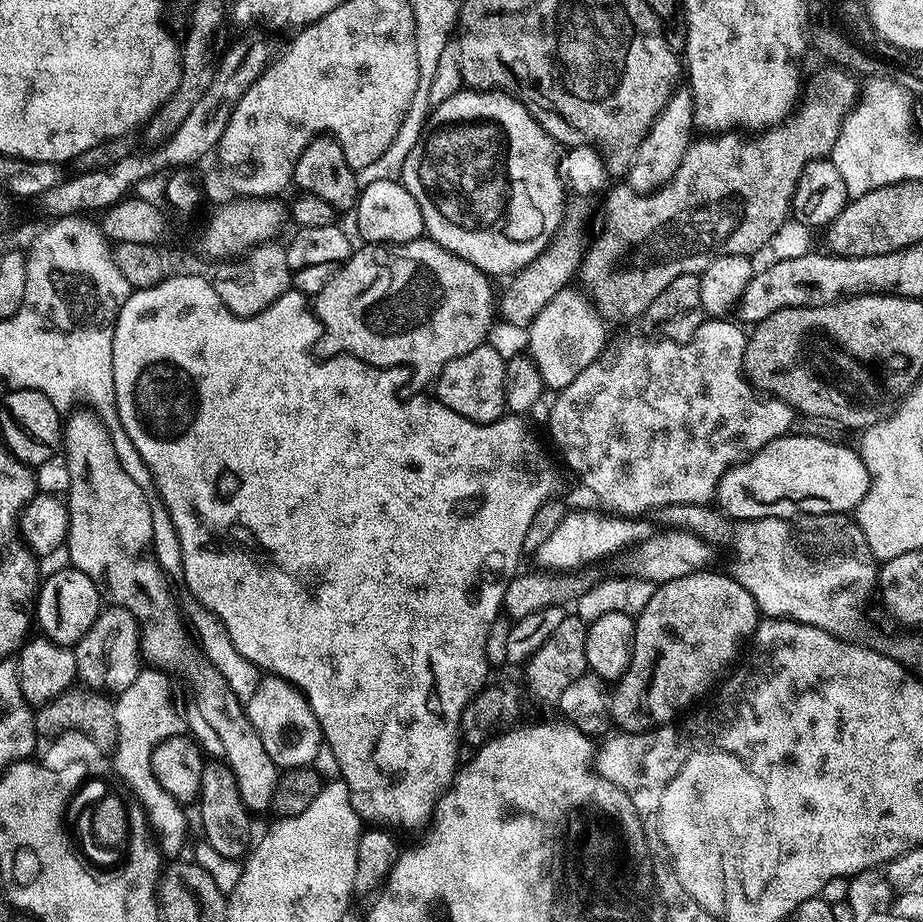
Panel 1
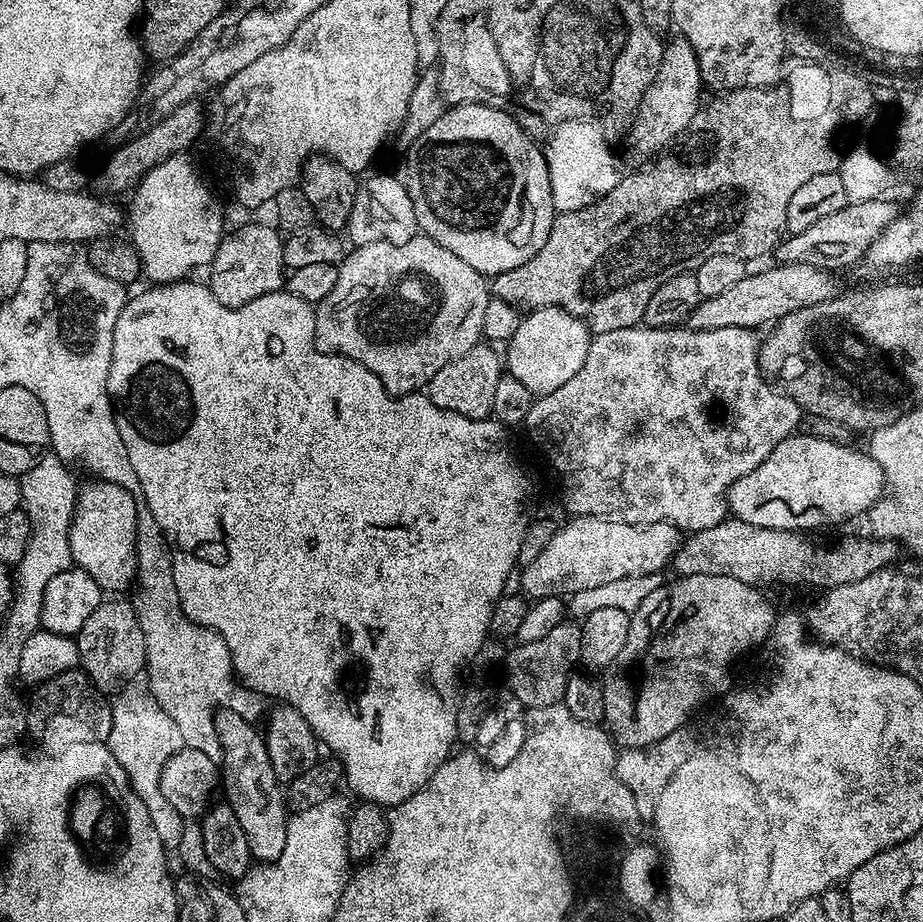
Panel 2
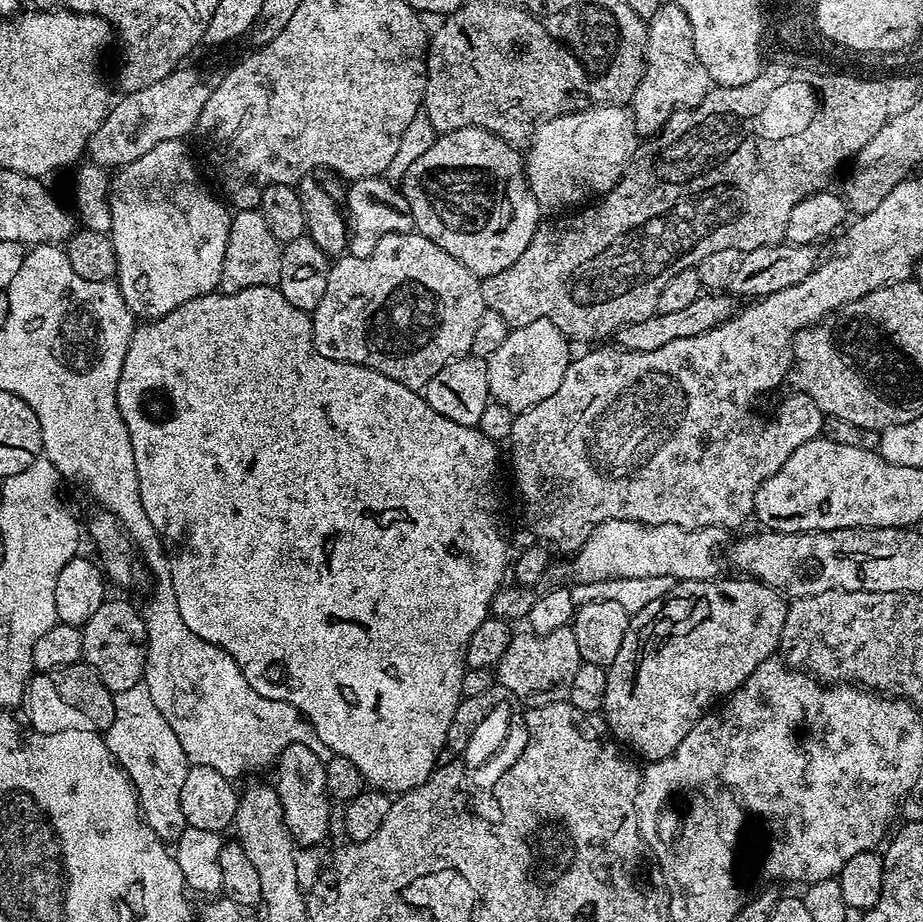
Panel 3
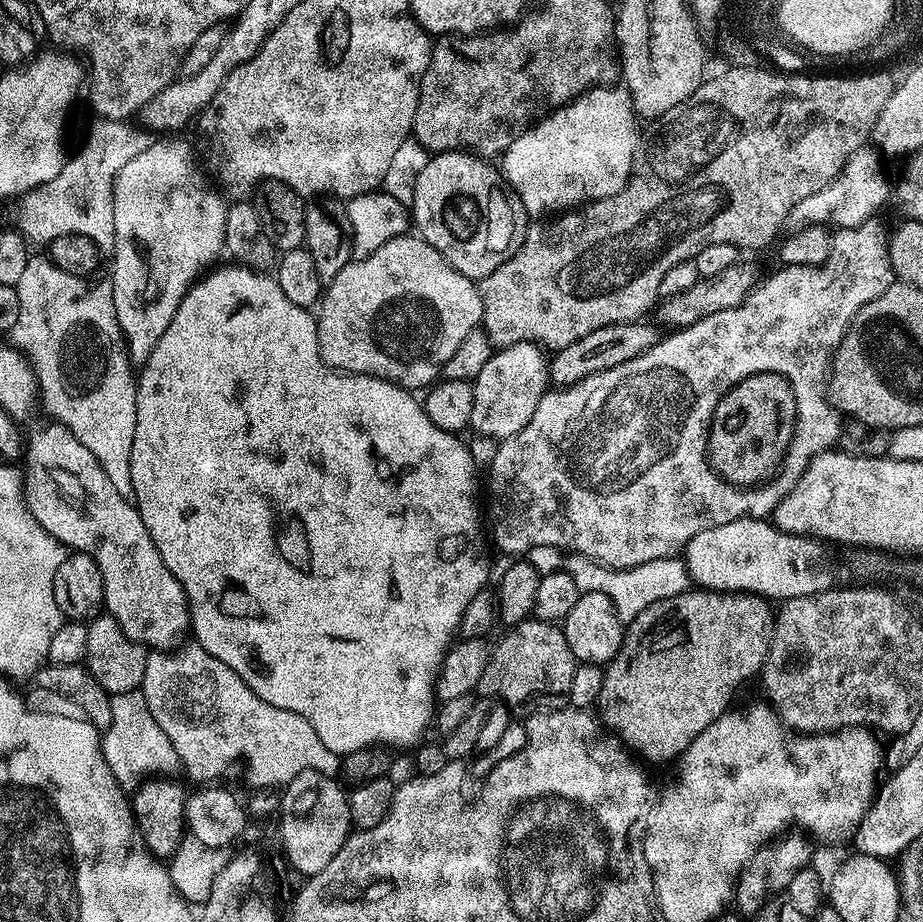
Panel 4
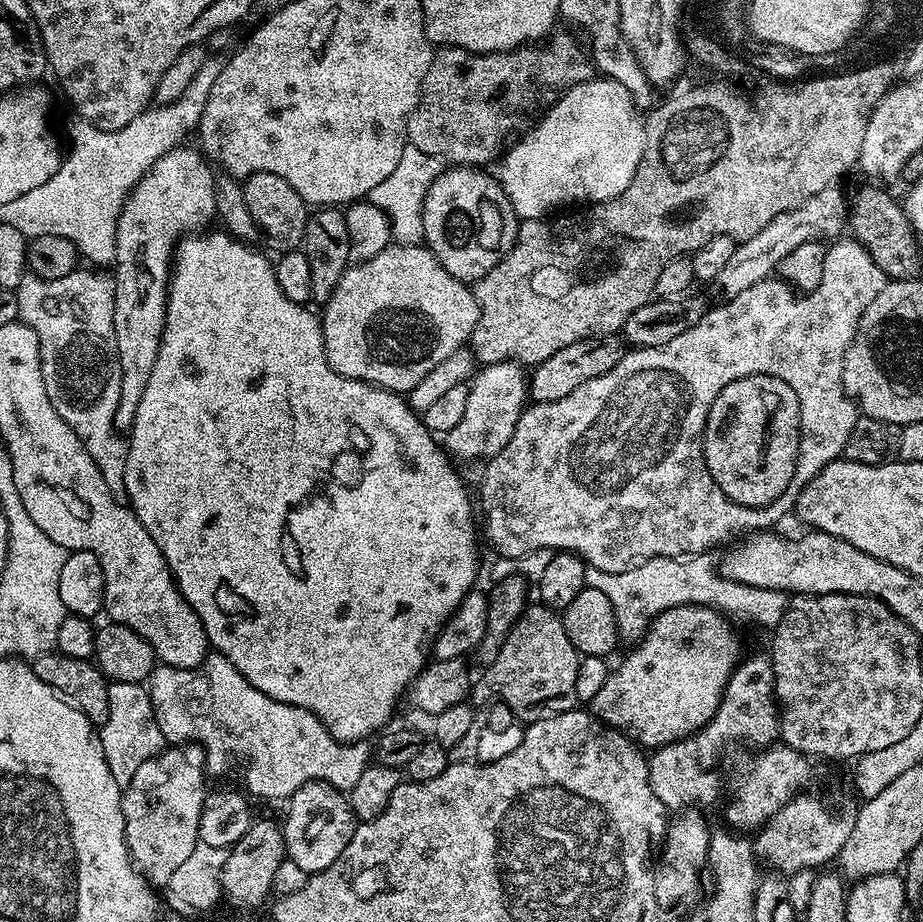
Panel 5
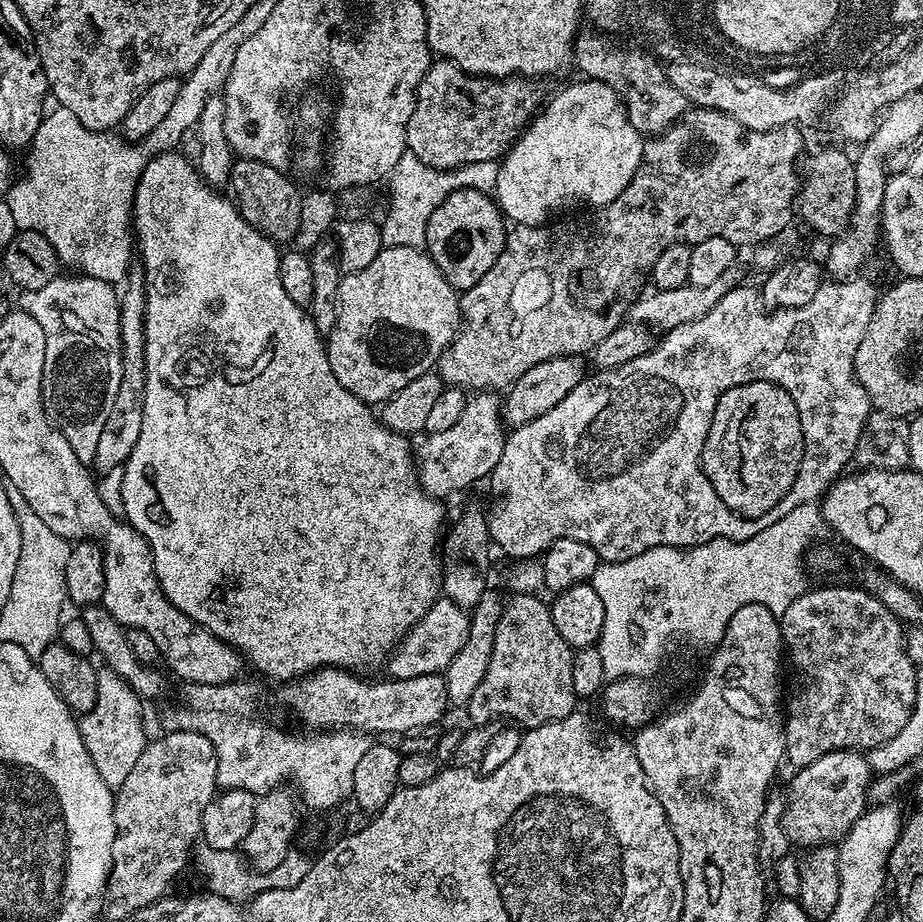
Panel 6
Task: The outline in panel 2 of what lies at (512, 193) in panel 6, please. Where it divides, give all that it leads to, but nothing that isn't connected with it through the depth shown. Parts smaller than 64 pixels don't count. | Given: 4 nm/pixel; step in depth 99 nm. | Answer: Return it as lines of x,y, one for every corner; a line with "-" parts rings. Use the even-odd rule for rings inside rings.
586,118
568,120
555,127
555,133
546,144
552,204
559,213
588,207
609,193
620,181
622,169
603,128
596,122

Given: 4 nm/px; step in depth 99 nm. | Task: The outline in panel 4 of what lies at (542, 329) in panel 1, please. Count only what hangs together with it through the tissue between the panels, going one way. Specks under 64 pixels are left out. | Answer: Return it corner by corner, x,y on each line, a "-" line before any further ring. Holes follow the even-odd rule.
536,342
515,344
509,348
493,351
490,362
482,366
482,374
478,374
472,384
474,390
474,410
471,427
484,436
492,436
498,441
518,434
530,418
534,418
534,410
538,402
549,391
548,374
549,357
545,349

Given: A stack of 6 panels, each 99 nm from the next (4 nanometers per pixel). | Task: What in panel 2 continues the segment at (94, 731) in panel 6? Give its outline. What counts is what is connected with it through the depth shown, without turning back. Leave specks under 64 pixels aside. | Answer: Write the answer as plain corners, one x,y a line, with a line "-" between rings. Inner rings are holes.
128,686
111,701
112,725
106,741
108,749
114,754
118,766
128,775
128,783
146,802
146,810
150,810
150,822
154,822
154,830
158,830
158,838
162,838
162,846
166,850
179,849
184,833
185,819
166,802
166,794
162,794
162,772
166,762
185,748
182,730
162,706
158,706
155,697
147,687

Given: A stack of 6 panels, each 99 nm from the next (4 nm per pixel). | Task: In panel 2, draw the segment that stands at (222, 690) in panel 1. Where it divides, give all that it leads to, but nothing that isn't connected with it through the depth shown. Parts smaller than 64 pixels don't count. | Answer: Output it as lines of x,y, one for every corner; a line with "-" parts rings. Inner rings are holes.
92,478
89,481
79,485
76,514
72,517
72,531
68,533
72,562
90,574
105,593
124,594
136,580
138,500
133,493
109,480
-
220,710
216,714
216,736
220,739
222,751
222,792
224,788
228,795
225,796
226,802
234,810
238,824
246,833
253,861
271,862
278,858
278,854
282,854
286,846
286,830
290,819
286,792
274,774
268,744
261,729
256,729
250,721
243,720
232,711
236,710

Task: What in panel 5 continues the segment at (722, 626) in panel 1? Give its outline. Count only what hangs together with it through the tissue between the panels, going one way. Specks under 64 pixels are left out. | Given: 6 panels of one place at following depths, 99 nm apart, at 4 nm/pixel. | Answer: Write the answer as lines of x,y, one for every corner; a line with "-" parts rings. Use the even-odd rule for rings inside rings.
679,604
660,612
640,637
636,648
608,673
602,690
594,694
590,711
601,724
616,729
644,750
655,750
705,728
716,717
728,680
742,659
740,640
723,612
703,604

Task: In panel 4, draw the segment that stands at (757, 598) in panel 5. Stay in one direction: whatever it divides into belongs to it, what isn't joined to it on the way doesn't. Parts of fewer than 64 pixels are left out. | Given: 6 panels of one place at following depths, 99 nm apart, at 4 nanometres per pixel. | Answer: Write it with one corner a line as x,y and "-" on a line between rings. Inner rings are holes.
568,554
563,557
563,571
569,572
574,578
580,593
601,592
614,602
621,620
631,622
639,612
646,610
654,602
665,600
671,596
677,596
680,592
687,592
690,588
690,577
688,569
680,558
669,558
667,560
651,560
642,566
633,568
607,568
589,556
579,554

